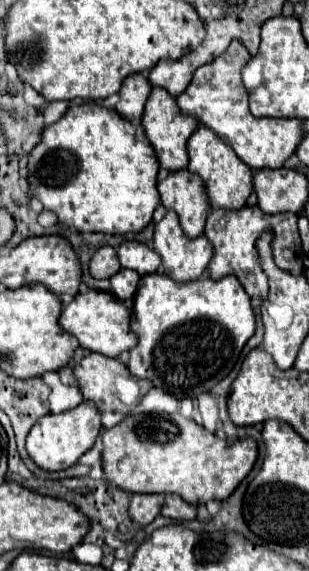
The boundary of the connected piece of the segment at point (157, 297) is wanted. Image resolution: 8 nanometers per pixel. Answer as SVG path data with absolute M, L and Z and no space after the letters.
M148 274L140 278L138 292L134 296L130 330L136 334L138 344L130 348L128 370L136 378L150 380L156 388L172 394L174 398L196 400L200 394L210 392L220 380L224 380L240 358L244 344L256 330L250 296L244 292L236 276L222 280L200 278L194 282L172 282L162 274Z

